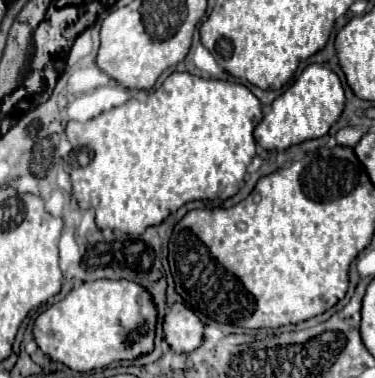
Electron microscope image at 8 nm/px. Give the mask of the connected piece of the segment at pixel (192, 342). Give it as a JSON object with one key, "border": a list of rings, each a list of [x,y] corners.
{"border":[[[173,304],[165,316],[163,332],[175,352],[193,352],[203,342],[203,322],[183,304]]]}

